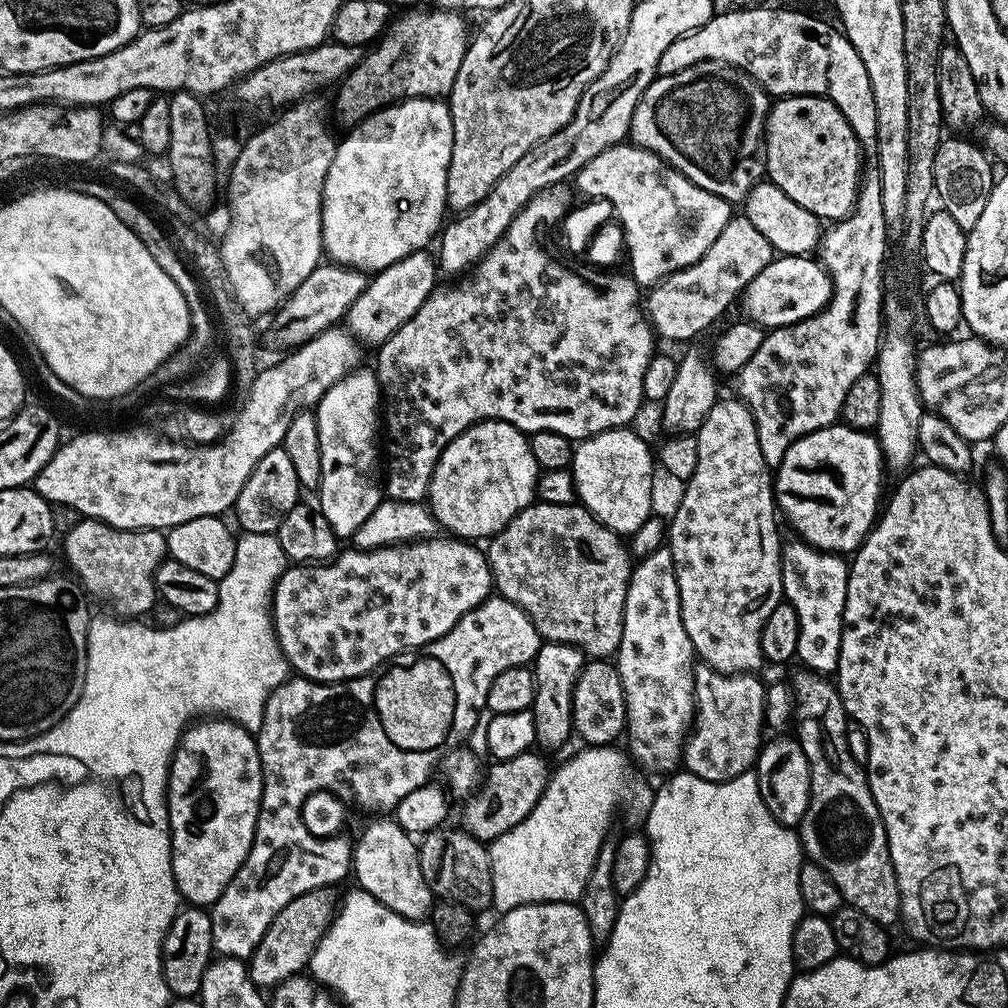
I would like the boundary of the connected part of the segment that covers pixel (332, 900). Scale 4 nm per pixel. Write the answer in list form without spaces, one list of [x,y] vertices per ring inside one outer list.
[[[332,886],[310,890],[309,893],[286,902],[286,906],[278,910],[274,922],[270,922],[266,934],[262,936],[262,942],[256,947],[248,964],[248,973],[252,975],[257,988],[275,989],[276,985],[286,982],[291,976],[301,975],[311,965],[315,944],[326,934],[326,930],[336,917],[336,891],[337,889]]]

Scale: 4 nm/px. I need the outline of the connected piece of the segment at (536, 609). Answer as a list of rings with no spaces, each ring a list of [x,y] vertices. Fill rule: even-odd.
[[[533,502],[523,508],[486,544],[495,591],[527,614],[538,634],[553,644],[572,644],[592,658],[615,657],[622,642],[626,590],[632,577],[633,557],[619,535],[597,520],[587,508],[575,504]]]

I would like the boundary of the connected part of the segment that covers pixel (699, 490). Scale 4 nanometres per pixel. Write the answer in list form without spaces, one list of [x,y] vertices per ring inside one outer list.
[[[724,398],[717,399],[716,405],[710,410],[710,414],[706,414],[706,422],[702,422],[699,432],[695,433],[696,441],[698,442],[698,466],[696,467],[696,473],[686,481],[683,485],[684,493],[680,496],[680,505],[676,508],[676,513],[673,514],[672,520],[670,516],[670,523],[666,528],[666,547],[672,551],[672,557],[674,558],[674,570],[676,571],[676,577],[678,578],[678,590],[680,591],[680,613],[682,614],[682,622],[686,626],[686,634],[690,638],[692,643],[692,651],[703,663],[707,664],[709,668],[718,670],[719,672],[751,672],[757,671],[756,667],[759,664],[765,663],[764,655],[760,649],[760,631],[762,626],[766,622],[766,618],[770,618],[770,614],[774,610],[774,606],[778,606],[782,603],[782,597],[784,594],[784,587],[782,586],[782,578],[780,577],[780,550],[782,547],[782,539],[780,540],[780,532],[776,529],[776,516],[778,520],[778,509],[774,499],[774,476],[770,471],[770,466],[762,458],[762,446],[758,442],[758,430],[756,429],[756,423],[752,417],[752,412],[744,405],[743,400],[739,398],[731,398],[732,400],[724,400]]]

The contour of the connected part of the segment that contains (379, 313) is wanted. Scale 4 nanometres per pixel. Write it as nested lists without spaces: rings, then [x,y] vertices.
[[[431,251],[415,252],[390,266],[386,266],[381,272],[369,281],[369,284],[358,296],[358,302],[348,311],[346,327],[357,340],[365,345],[379,346],[392,337],[394,333],[418,310],[438,287],[438,260]]]

